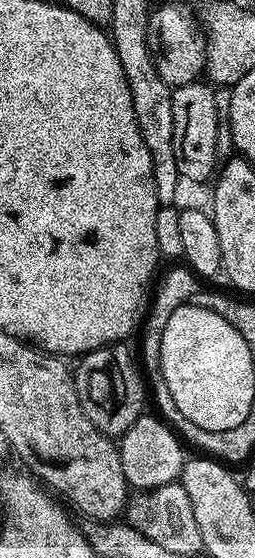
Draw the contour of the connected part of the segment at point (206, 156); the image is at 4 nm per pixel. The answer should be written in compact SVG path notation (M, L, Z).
M209 83L185 84L172 91L172 138L176 170L183 181L206 180L215 175L220 157L217 152L217 112L215 89Z

